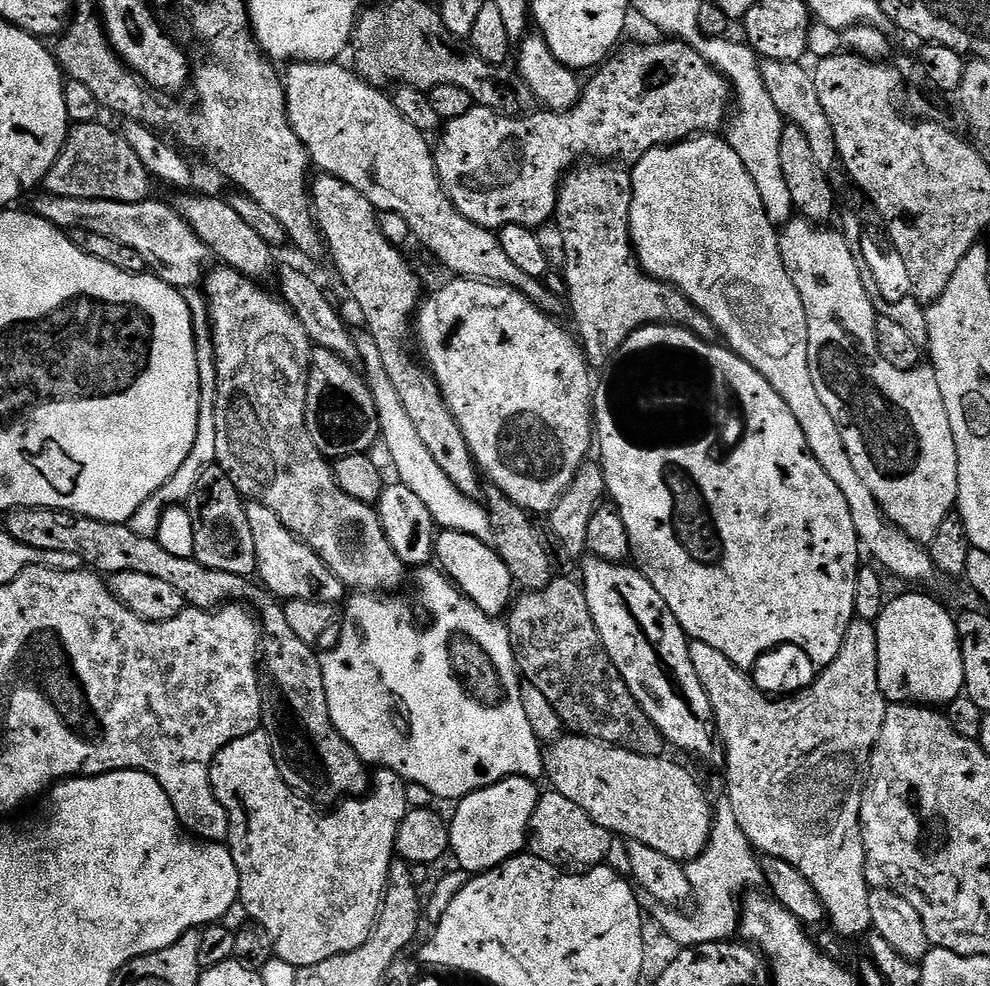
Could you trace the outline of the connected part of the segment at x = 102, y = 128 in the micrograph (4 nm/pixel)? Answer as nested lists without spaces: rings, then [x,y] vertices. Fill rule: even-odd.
[[[104,122],[78,124],[69,131],[66,142],[50,170],[46,174],[42,185],[43,191],[49,196],[62,198],[102,198],[114,202],[142,202],[153,195],[154,181],[149,176],[146,166],[142,166],[142,158],[134,154],[130,142],[119,131],[107,128]]]

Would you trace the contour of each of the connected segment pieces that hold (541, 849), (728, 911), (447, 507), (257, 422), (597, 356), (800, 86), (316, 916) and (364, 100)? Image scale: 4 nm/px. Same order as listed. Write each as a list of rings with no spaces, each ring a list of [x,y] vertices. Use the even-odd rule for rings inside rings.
[[[548,790],[541,793],[529,828],[528,848],[533,855],[559,868],[578,866],[577,869],[587,870],[607,861],[612,843],[612,833],[594,823],[580,806],[557,792]]]
[[[720,798],[714,804],[714,823],[712,833],[708,839],[708,844],[704,848],[704,853],[696,860],[687,861],[686,871],[690,878],[692,887],[692,900],[696,904],[696,913],[693,916],[687,916],[684,910],[677,910],[668,907],[667,904],[653,903],[652,916],[660,923],[660,928],[676,943],[680,948],[693,948],[706,942],[715,940],[732,940],[737,935],[738,925],[740,923],[740,904],[736,892],[739,894],[747,893],[749,890],[756,890],[765,883],[764,871],[760,868],[761,857],[746,834],[742,834],[742,826],[738,826],[738,818],[734,818],[734,806],[727,798]]]
[[[366,330],[361,331],[356,336],[356,355],[359,363],[364,363],[362,370],[366,375],[369,388],[372,389],[374,406],[378,410],[382,444],[388,447],[388,452],[392,455],[392,464],[396,467],[397,474],[400,475],[397,476],[399,483],[406,485],[410,490],[414,490],[418,494],[418,498],[422,498],[422,502],[426,502],[433,521],[456,520],[454,522],[456,530],[473,535],[474,538],[480,539],[484,544],[494,545],[494,530],[490,526],[487,507],[483,503],[473,502],[470,498],[466,498],[462,494],[462,490],[458,490],[458,486],[454,486],[454,482],[450,482],[450,478],[446,478],[446,470],[442,470],[442,466],[438,466],[438,462],[434,462],[430,450],[426,450],[426,446],[422,446],[422,438],[418,438],[418,430],[414,430],[414,422],[410,422],[406,410],[402,410],[402,398],[398,398],[398,390],[394,390],[394,382],[390,382],[390,377],[386,375],[386,366],[382,366],[382,354],[378,354],[378,342],[374,342],[374,338]]]
[[[223,266],[214,268],[207,273],[202,288],[206,293],[210,309],[210,325],[212,324],[210,339],[216,350],[216,464],[230,478],[230,482],[234,482],[234,486],[239,490],[241,496],[247,498],[253,504],[261,504],[270,510],[274,510],[274,514],[278,514],[278,518],[282,518],[282,526],[286,526],[286,530],[290,530],[299,540],[303,540],[305,544],[310,545],[322,558],[324,565],[349,589],[356,588],[352,590],[359,590],[364,594],[395,593],[397,591],[395,588],[404,580],[406,564],[390,546],[380,521],[379,511],[373,505],[363,504],[354,498],[350,498],[346,494],[346,490],[342,490],[338,486],[333,465],[328,457],[323,456],[318,450],[318,446],[314,446],[314,442],[310,438],[310,430],[306,426],[306,390],[308,389],[308,372],[312,368],[312,349],[314,345],[311,338],[306,334],[305,327],[302,326],[302,322],[298,322],[296,315],[280,299],[279,295],[272,293],[271,296],[266,289],[260,288],[264,286],[261,286],[255,280],[248,279],[238,270]]]
[[[584,162],[579,166],[573,167],[572,171],[565,175],[560,185],[560,197],[556,203],[555,223],[559,225],[561,231],[565,234],[565,250],[566,262],[562,269],[564,276],[564,284],[568,287],[568,300],[566,296],[566,304],[572,307],[572,320],[576,323],[574,328],[575,335],[578,337],[578,343],[584,350],[584,357],[588,359],[589,369],[603,370],[608,367],[609,362],[614,358],[614,354],[620,348],[625,347],[631,341],[632,335],[639,328],[645,328],[647,324],[669,324],[670,326],[678,326],[685,332],[694,334],[702,342],[707,344],[715,344],[718,340],[718,333],[714,322],[710,322],[710,318],[706,314],[702,314],[702,310],[698,310],[698,306],[694,306],[694,302],[690,302],[690,298],[686,298],[686,294],[682,294],[673,284],[664,284],[661,280],[655,280],[653,276],[647,276],[643,266],[636,260],[636,253],[632,251],[632,235],[630,234],[630,202],[632,201],[632,174],[627,167],[613,166],[608,162]]]
[[[763,59],[760,64],[763,82],[766,83],[766,90],[773,99],[774,106],[778,107],[778,112],[784,116],[787,123],[794,124],[802,130],[809,145],[812,148],[814,158],[817,159],[818,166],[824,172],[829,173],[829,180],[833,185],[840,185],[843,182],[844,174],[839,167],[839,156],[837,154],[837,139],[834,138],[834,128],[822,107],[822,102],[818,99],[817,86],[814,85],[814,74],[804,68],[799,61],[794,63],[778,62],[777,60]]]
[[[261,730],[254,734],[246,734],[234,742],[230,742],[222,750],[218,750],[210,770],[210,782],[218,802],[222,802],[222,806],[228,815],[226,847],[232,853],[234,866],[238,866],[238,878],[240,879],[239,903],[242,908],[244,904],[245,910],[248,911],[247,919],[261,924],[266,930],[266,934],[270,934],[270,938],[276,947],[275,959],[286,962],[299,970],[306,966],[318,966],[318,962],[326,962],[326,958],[334,958],[338,954],[358,950],[358,946],[362,946],[366,942],[366,938],[370,938],[372,929],[376,927],[376,919],[380,913],[380,903],[386,898],[384,888],[389,887],[388,875],[390,874],[392,861],[396,856],[398,826],[402,826],[402,818],[406,818],[406,814],[410,811],[406,800],[407,783],[394,770],[381,768],[375,773],[374,787],[371,791],[359,798],[345,799],[343,801],[344,805],[337,812],[328,812],[323,816],[312,805],[315,803],[309,797],[300,796],[290,786],[286,786],[282,774],[278,774],[278,762],[274,762],[272,736],[269,733],[266,734],[266,732]]]
[[[292,62],[287,65],[288,73],[283,73],[284,102],[288,105],[288,121],[298,134],[302,146],[306,146],[308,159],[313,165],[320,167],[319,171],[326,176],[333,176],[358,190],[372,205],[377,213],[393,212],[402,214],[410,226],[413,237],[424,248],[429,248],[446,267],[452,271],[451,275],[465,280],[486,280],[493,284],[505,284],[517,288],[538,305],[543,312],[559,313],[562,300],[554,293],[548,292],[546,283],[524,274],[522,270],[510,262],[509,255],[502,250],[499,235],[493,229],[483,228],[470,218],[466,218],[450,202],[444,193],[444,187],[436,173],[436,157],[433,145],[428,145],[429,137],[418,131],[394,106],[391,95],[365,82],[356,75],[351,67],[343,68],[340,62],[327,64],[310,64],[307,62]]]

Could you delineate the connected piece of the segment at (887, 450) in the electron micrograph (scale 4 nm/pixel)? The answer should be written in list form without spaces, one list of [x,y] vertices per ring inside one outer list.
[[[794,218],[783,225],[779,233],[782,262],[794,286],[798,286],[806,310],[810,378],[814,378],[814,386],[826,410],[830,410],[834,422],[838,422],[854,470],[858,470],[888,521],[912,540],[930,542],[934,534],[938,534],[938,526],[953,515],[958,494],[958,450],[954,446],[954,430],[950,430],[946,402],[942,402],[942,390],[938,390],[938,378],[931,366],[911,368],[907,372],[890,366],[890,362],[882,358],[876,341],[878,313],[866,294],[866,286],[862,286],[862,278],[858,278],[857,253],[846,246],[839,231],[830,229],[810,220]]]

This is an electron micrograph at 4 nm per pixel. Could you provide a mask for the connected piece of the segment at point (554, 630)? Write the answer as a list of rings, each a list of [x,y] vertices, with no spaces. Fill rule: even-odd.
[[[555,577],[542,590],[527,591],[511,605],[506,623],[518,671],[545,695],[573,735],[590,737],[642,757],[664,756],[664,736],[638,706],[606,654],[583,585],[574,581],[571,577]]]

